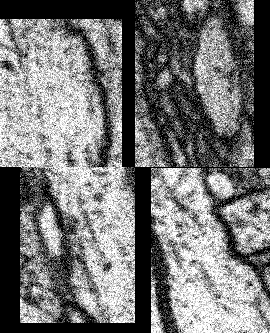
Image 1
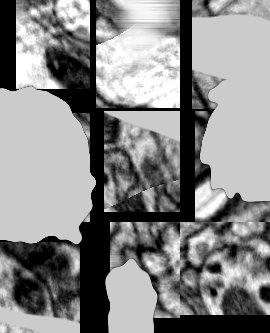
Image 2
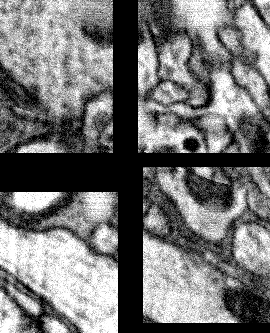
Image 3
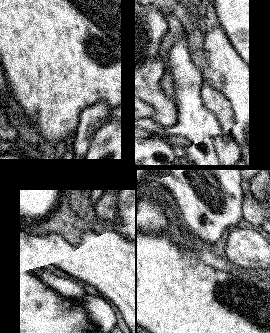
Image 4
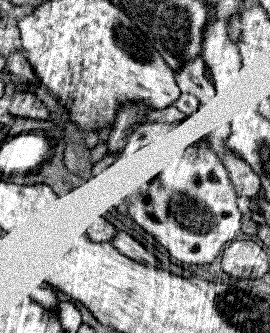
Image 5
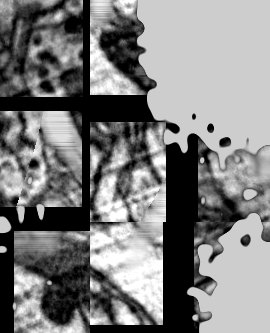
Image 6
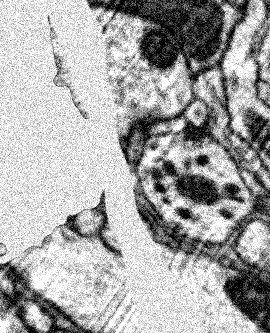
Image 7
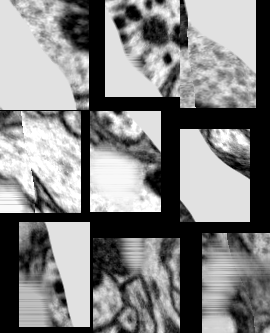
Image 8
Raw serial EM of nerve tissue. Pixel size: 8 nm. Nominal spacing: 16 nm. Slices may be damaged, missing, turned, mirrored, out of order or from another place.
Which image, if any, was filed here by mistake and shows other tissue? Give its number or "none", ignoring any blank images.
1

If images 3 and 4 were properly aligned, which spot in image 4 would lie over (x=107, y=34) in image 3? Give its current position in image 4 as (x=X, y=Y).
(x=107, y=57)

